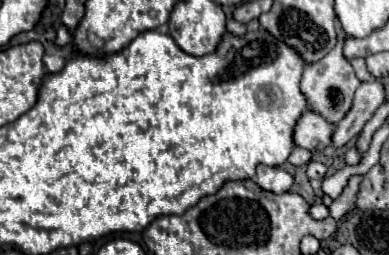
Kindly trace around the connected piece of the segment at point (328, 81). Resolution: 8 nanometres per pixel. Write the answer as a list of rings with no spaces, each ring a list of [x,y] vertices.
[[[340,38],[336,48],[330,50],[322,60],[304,68],[300,90],[306,96],[310,110],[320,112],[320,116],[324,116],[332,126],[336,126],[352,108],[352,98],[354,98],[354,92],[360,84],[362,82],[356,78],[350,62],[342,56],[342,38]]]

